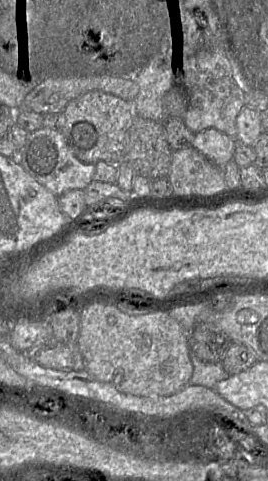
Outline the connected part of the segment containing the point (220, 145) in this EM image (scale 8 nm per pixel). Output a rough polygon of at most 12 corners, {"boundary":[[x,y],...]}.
{"boundary":[[215,128],[195,133],[192,147],[219,168],[233,160],[236,139]]}

